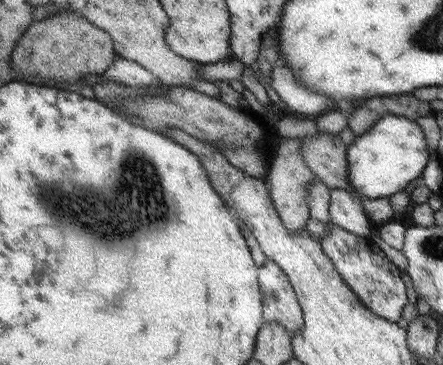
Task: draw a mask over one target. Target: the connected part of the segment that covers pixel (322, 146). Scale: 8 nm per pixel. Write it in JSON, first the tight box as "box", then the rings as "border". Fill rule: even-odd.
{"box":[301,132,353,191],"border":[[[327,132],[305,136],[301,153],[307,167],[327,187],[353,191],[349,183],[347,146],[341,136]]]}

